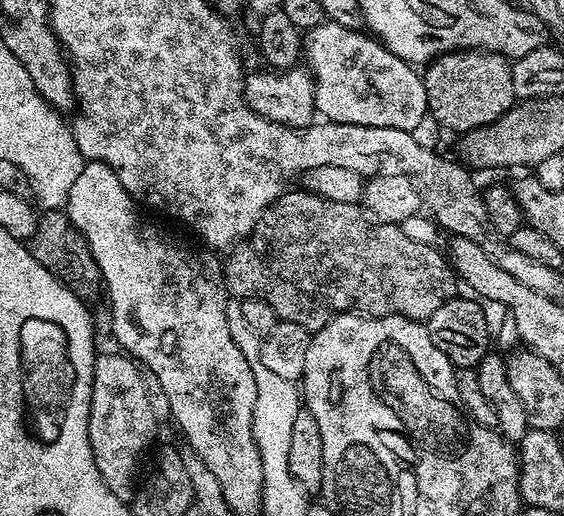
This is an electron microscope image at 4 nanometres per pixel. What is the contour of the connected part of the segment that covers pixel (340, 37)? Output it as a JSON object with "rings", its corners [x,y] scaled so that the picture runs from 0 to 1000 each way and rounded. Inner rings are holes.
{"rings":[[[574,37],[571,47],[543,56],[537,109],[551,149],[559,153],[559,215],[574,234],[642,248],[695,248],[727,258],[739,236],[759,223],[748,145],[649,60],[619,58],[619,50],[601,50],[598,43]]]}

